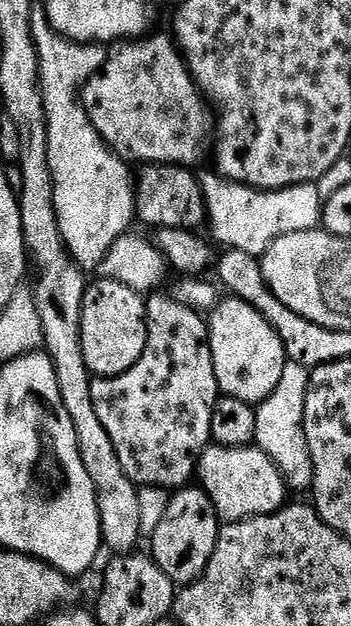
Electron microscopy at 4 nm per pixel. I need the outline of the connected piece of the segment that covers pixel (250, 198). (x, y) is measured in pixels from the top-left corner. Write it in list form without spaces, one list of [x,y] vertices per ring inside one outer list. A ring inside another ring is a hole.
[[[211,170],[203,174],[201,172],[198,179],[203,199],[206,200],[208,225],[211,224],[211,232],[220,240],[222,243],[220,245],[228,250],[240,250],[262,256],[281,236],[289,236],[289,232],[309,232],[320,229],[325,198],[322,193],[319,195],[318,185],[306,182],[280,190],[256,190],[253,186],[243,186]]]

